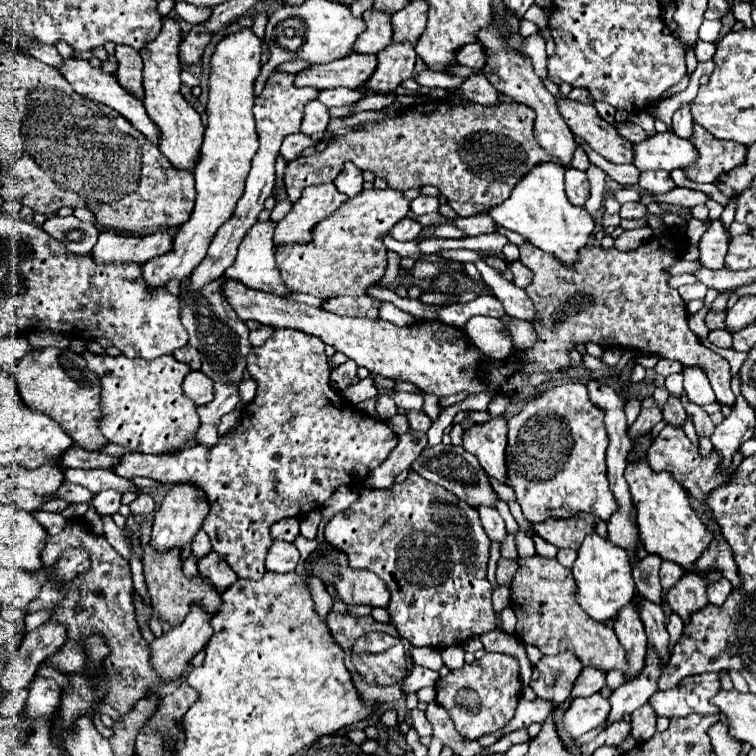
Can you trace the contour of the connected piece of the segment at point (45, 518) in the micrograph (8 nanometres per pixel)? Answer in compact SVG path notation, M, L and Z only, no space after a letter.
M34 511L32 513L36 517L36 521L40 521L40 525L44 525L44 529L48 531L48 535L58 535L64 529L66 519L60 513L46 513L46 511Z

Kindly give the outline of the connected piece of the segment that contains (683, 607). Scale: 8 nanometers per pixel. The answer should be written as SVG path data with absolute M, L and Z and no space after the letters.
M718 571L710 572L705 577L684 573L680 577L680 581L672 589L668 589L666 603L686 623L692 611L698 611L698 609L702 609L708 603L708 599L706 599L706 585L721 578L722 574L718 573Z

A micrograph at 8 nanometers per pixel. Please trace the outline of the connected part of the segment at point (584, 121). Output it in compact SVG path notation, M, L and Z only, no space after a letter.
M556 97L556 105L560 105L560 115L570 129L582 137L590 149L612 163L634 163L634 145L620 137L610 123L598 117L594 105L584 105L568 97Z

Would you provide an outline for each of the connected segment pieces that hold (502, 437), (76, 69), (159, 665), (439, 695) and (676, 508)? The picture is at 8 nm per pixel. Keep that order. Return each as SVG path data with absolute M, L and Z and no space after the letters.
M490 419L488 423L466 429L462 445L466 451L478 457L488 477L494 477L506 483L508 479L508 469L506 469L508 425L504 419Z
M66 59L64 65L62 65L62 69L60 69L60 73L68 79L68 83L72 85L72 89L74 89L76 93L80 93L80 95L84 95L84 97L88 97L88 99L92 99L92 101L104 103L104 105L108 105L108 107L112 107L112 109L116 109L116 111L118 111L120 115L124 115L140 133L144 133L154 145L158 145L158 129L156 129L156 125L150 121L150 117L148 117L144 105L142 105L134 95L130 95L126 89L122 89L114 75L108 75L108 73L104 73L104 71L100 71L100 69L96 69L96 67L92 67L92 65L90 65L88 61L84 61L84 59Z
M192 605L192 613L186 617L186 621L178 627L172 627L168 633L162 637L154 639L150 643L150 665L156 669L156 673L164 679L180 679L184 677L186 669L190 667L190 659L206 647L208 639L212 637L212 627L210 627L210 615L206 615L198 605Z
M486 653L480 661L464 665L458 671L450 671L436 683L436 703L440 703L450 715L458 733L466 739L480 739L506 727L516 713L516 705L522 693L518 659L506 653Z
M642 457L634 463L628 463L624 473L634 505L638 509L638 529L642 545L648 553L658 553L662 559L670 559L682 565L686 571L692 569L694 561L708 549L712 541L712 533L700 521L698 513L690 507L686 489L672 477L672 473L656 473Z

